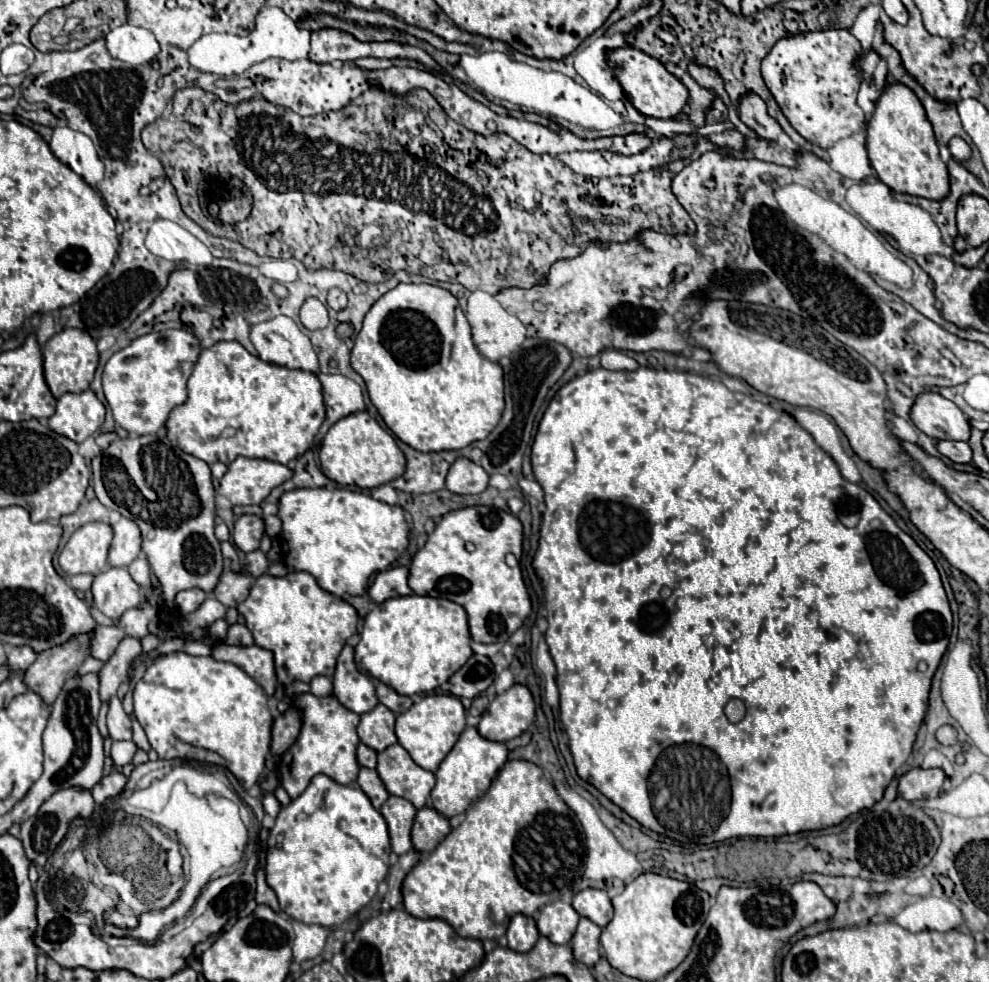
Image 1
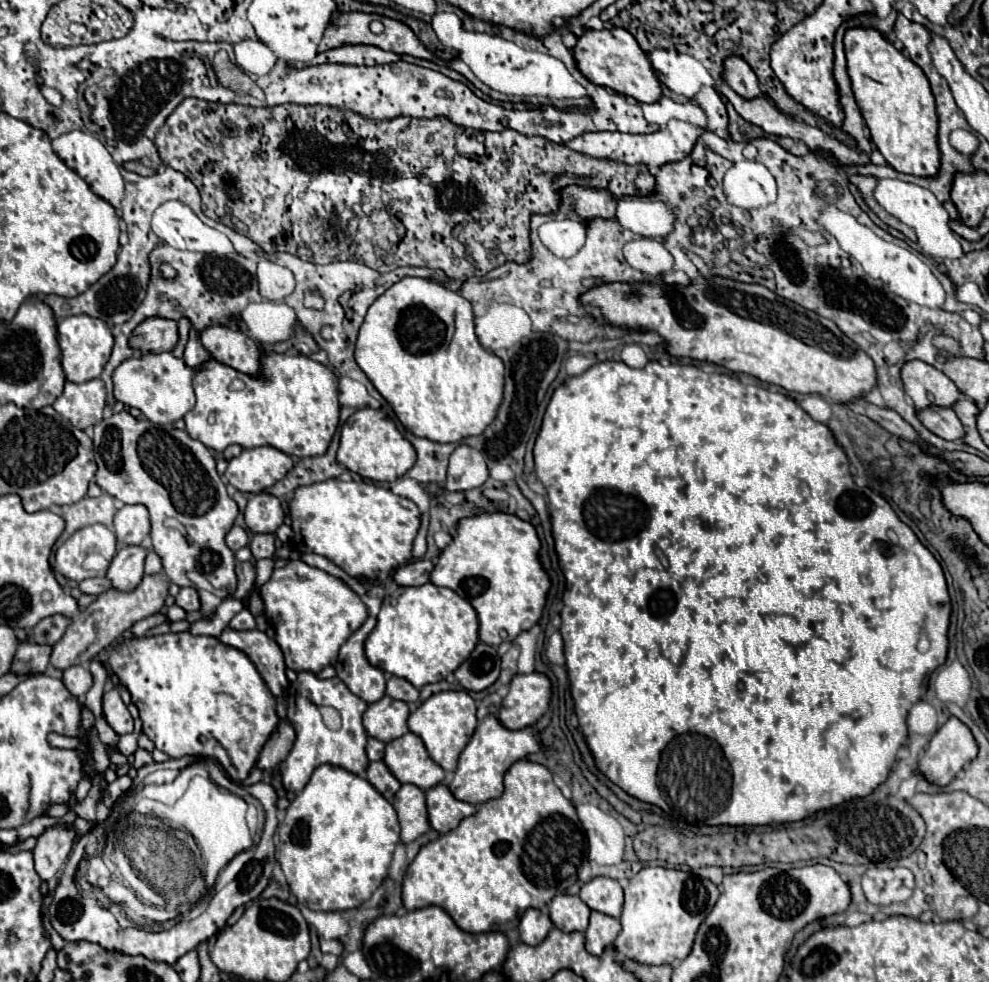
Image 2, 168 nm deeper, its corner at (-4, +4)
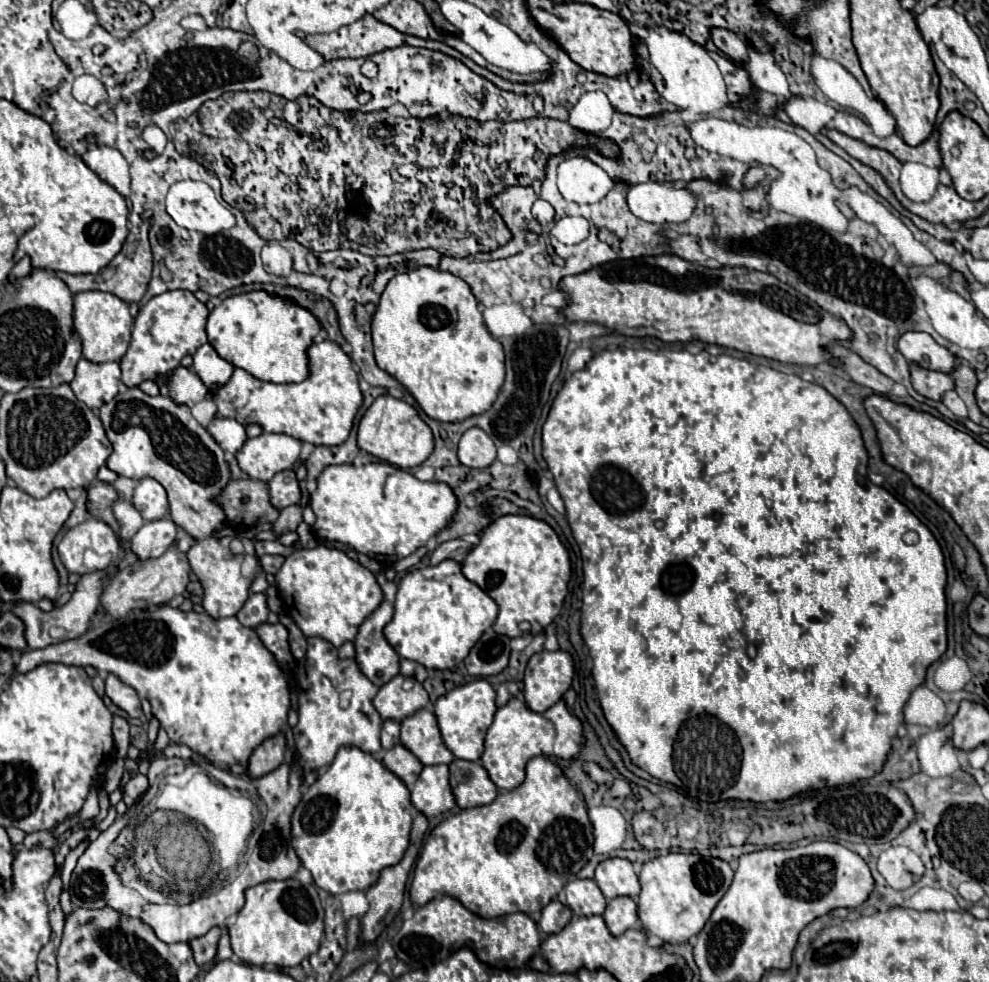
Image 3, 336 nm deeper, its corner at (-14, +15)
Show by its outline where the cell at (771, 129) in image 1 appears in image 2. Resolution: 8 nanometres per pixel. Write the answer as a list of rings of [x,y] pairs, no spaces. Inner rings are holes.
[[[727,56],[723,62],[723,80],[743,98],[757,98],[761,96],[759,82],[751,66],[741,56]]]

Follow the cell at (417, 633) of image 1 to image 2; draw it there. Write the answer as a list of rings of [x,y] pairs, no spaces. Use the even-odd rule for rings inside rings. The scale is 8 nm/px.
[[[433,582],[423,586],[399,586],[385,596],[377,626],[365,642],[365,654],[373,666],[421,688],[453,674],[479,642],[477,632],[477,612],[457,592],[435,586]]]

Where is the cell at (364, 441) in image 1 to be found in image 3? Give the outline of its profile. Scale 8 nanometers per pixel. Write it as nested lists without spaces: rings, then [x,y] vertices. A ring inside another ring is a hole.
[[[379,395],[359,421],[357,445],[377,459],[387,461],[389,465],[395,465],[399,469],[411,469],[421,465],[431,455],[433,435],[411,405],[391,395]]]

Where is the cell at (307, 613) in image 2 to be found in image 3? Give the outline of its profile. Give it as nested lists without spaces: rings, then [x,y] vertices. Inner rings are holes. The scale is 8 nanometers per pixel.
[[[325,545],[291,553],[275,573],[275,583],[285,613],[293,617],[303,635],[321,637],[337,649],[355,639],[359,625],[379,607],[383,599],[383,591],[369,569],[349,559],[343,551]]]

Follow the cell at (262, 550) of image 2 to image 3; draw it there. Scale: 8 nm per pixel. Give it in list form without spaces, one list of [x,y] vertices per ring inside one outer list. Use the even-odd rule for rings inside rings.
[[[291,505],[291,507],[287,507],[287,509],[283,509],[283,511],[279,513],[279,517],[273,521],[271,531],[279,537],[279,535],[283,535],[283,533],[295,531],[301,521],[303,521],[303,517],[301,517],[301,507],[299,507],[299,505]]]

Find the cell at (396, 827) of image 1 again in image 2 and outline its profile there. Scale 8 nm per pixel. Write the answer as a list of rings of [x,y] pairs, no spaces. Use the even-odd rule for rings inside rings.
[[[403,784],[393,798],[393,806],[399,816],[401,840],[405,844],[413,842],[431,828],[425,804],[425,790],[417,788],[415,784]]]

